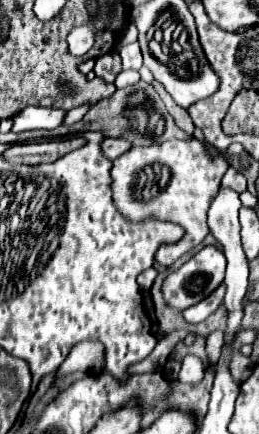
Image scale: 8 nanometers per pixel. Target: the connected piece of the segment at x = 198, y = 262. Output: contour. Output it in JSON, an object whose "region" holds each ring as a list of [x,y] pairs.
{"region":[[[205,246],[177,272],[169,274],[163,284],[165,302],[177,310],[185,310],[205,300],[225,276],[225,256],[215,246]]]}

